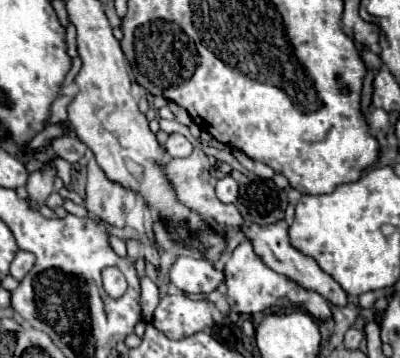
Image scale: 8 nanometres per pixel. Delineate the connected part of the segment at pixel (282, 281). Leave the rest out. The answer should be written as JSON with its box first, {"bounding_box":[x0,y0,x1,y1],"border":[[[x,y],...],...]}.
{"bounding_box":[225,240,331,320],"border":[[[249,240],[241,242],[231,254],[229,262],[225,264],[225,284],[227,284],[227,300],[231,304],[231,310],[239,314],[255,314],[255,312],[273,310],[277,306],[285,306],[285,308],[301,308],[319,320],[331,318],[329,302],[323,296],[319,296],[317,292],[305,290],[303,286],[289,280],[287,276],[267,268],[261,262],[261,258],[257,258],[257,254],[253,252],[253,246]]]}

